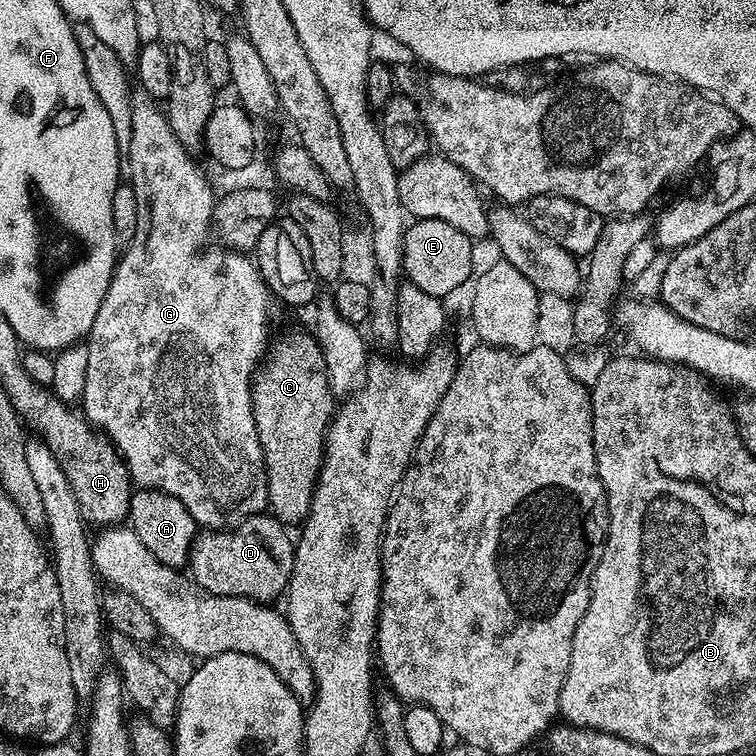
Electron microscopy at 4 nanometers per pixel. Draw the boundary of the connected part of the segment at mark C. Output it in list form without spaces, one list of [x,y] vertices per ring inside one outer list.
[[[288,332],[271,341],[262,363],[252,378],[252,409],[254,426],[258,430],[258,442],[264,455],[266,486],[268,487],[268,508],[285,526],[303,525],[312,506],[312,495],[316,489],[316,479],[324,461],[324,435],[334,415],[334,397],[330,390],[326,358],[318,346],[315,335],[308,332]]]

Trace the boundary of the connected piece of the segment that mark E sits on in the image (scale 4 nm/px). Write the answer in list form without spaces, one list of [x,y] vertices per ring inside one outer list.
[[[413,219],[404,235],[404,270],[407,283],[426,290],[426,294],[447,298],[464,283],[471,281],[473,241],[462,230],[441,220]]]

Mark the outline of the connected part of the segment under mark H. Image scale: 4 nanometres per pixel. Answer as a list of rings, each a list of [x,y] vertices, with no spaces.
[[[38,382],[32,383],[32,392],[16,392],[16,396],[9,396],[10,402],[16,400],[12,406],[19,414],[21,421],[27,422],[37,437],[54,454],[58,460],[58,466],[62,468],[62,474],[66,474],[66,482],[70,482],[70,490],[74,490],[74,498],[80,507],[80,513],[89,525],[120,526],[125,523],[128,515],[128,507],[132,501],[134,485],[128,475],[128,468],[124,465],[124,457],[116,451],[111,440],[103,432],[92,427],[88,423],[88,417],[83,411],[76,412],[71,403],[59,400],[55,392]]]

